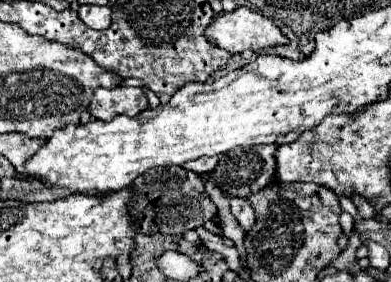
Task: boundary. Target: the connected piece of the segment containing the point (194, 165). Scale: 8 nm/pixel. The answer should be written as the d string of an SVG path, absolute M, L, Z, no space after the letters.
M201 157L201 159L195 159L195 161L187 161L183 167L203 175L203 173L209 173L215 165L217 165L217 157Z

